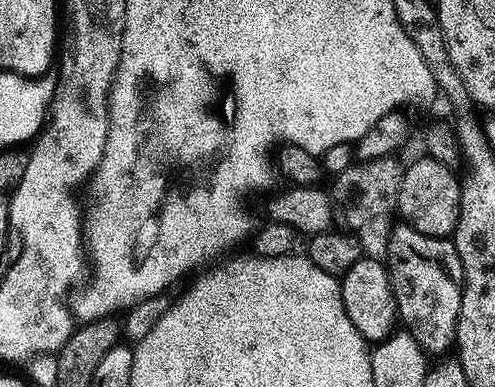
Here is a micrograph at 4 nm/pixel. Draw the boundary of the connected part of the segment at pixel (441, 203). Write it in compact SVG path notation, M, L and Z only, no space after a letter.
M421 157L407 166L400 181L397 214L402 214L401 222L428 237L445 239L453 236L460 217L460 197L462 185L459 176L453 175L451 168L429 157Z

